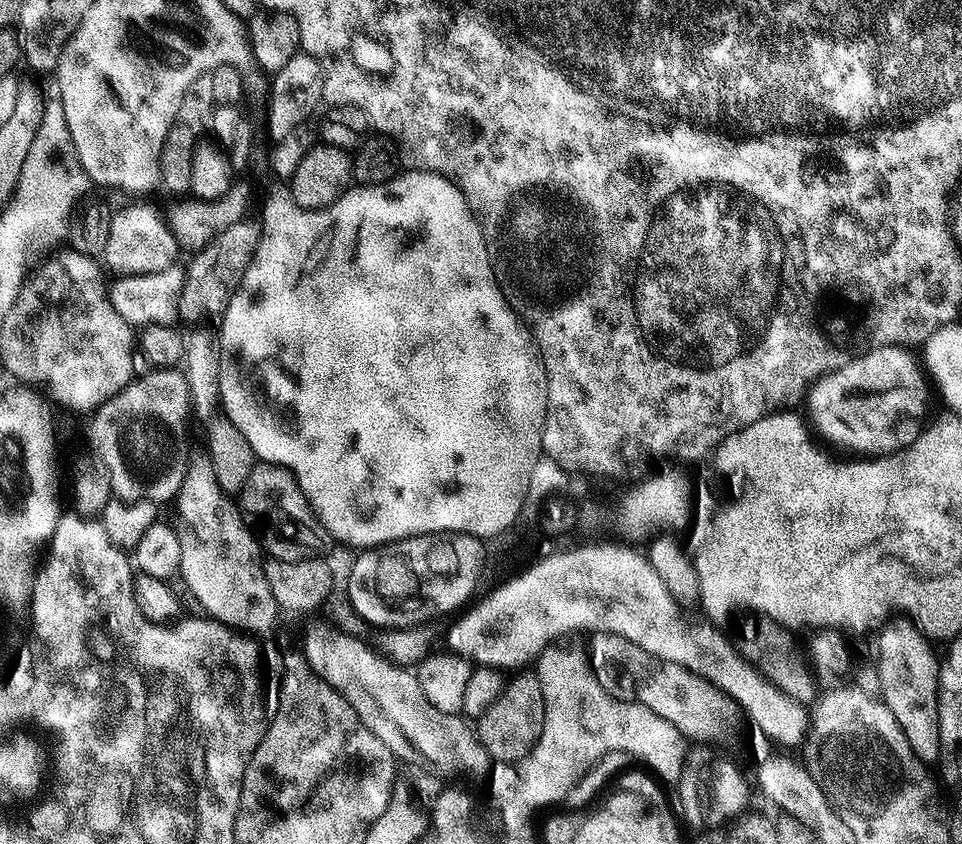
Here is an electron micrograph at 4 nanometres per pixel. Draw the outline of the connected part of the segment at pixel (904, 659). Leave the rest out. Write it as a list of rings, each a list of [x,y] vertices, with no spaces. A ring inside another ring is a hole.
[[[889,619],[879,629],[874,667],[880,679],[879,695],[885,706],[898,718],[910,750],[925,764],[932,766],[940,759],[940,666],[933,641],[911,619]]]

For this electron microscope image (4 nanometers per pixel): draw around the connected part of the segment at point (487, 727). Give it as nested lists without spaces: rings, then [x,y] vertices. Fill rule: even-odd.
[[[524,670],[507,681],[504,692],[475,721],[474,735],[493,761],[518,762],[538,742],[544,725],[542,686],[535,671]]]

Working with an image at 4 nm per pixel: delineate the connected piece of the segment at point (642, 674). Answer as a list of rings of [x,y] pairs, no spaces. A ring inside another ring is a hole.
[[[595,633],[592,640],[591,665],[598,670],[610,663],[624,667],[631,680],[638,684],[635,699],[659,717],[671,722],[687,741],[702,744],[707,741],[706,734],[714,738],[719,728],[726,738],[737,730],[740,718],[742,719],[740,705],[708,679],[686,670],[677,663],[658,659],[649,651],[642,650],[636,642],[631,642],[621,635]]]

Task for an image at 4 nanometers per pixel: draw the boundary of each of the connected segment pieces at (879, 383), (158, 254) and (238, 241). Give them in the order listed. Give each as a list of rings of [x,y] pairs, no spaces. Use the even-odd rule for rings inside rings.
[[[904,346],[872,348],[813,379],[806,392],[811,427],[834,447],[860,452],[856,454],[864,458],[879,458],[911,446],[925,423],[929,385],[908,351]]]
[[[132,206],[130,208],[116,208],[112,213],[110,222],[110,238],[106,241],[106,250],[102,257],[109,273],[114,273],[117,277],[152,275],[155,272],[166,270],[168,267],[175,265],[178,258],[178,245],[172,229],[167,223],[150,208],[144,206]]]
[[[245,218],[226,226],[205,248],[186,264],[185,282],[180,293],[179,317],[190,324],[203,321],[210,314],[221,315],[233,289],[242,282],[260,241],[260,226],[255,219]]]

